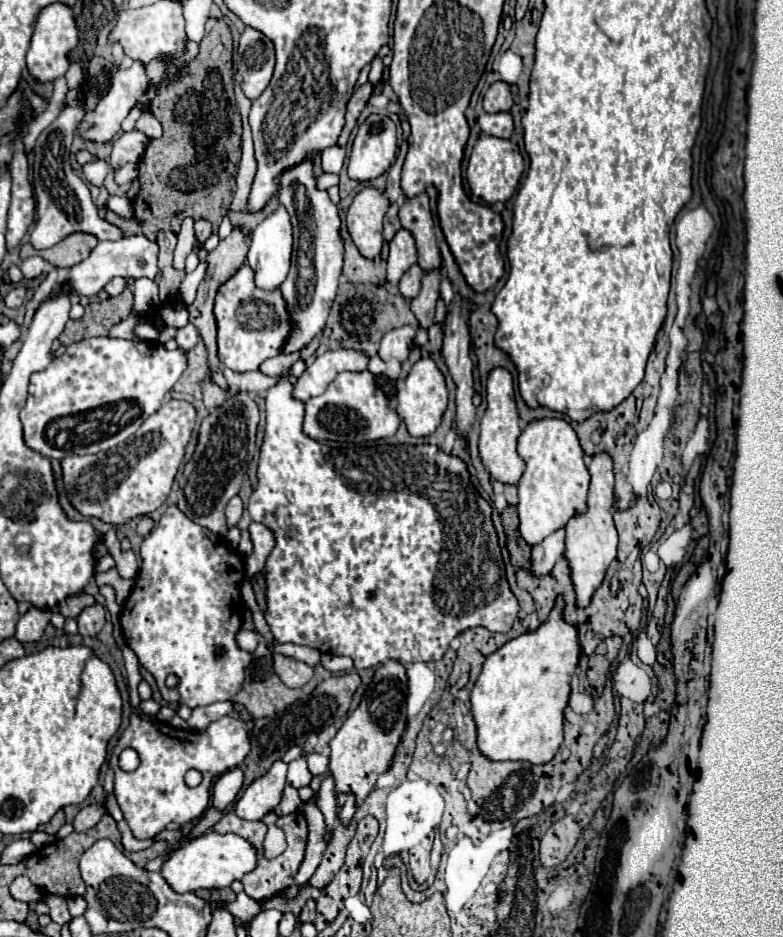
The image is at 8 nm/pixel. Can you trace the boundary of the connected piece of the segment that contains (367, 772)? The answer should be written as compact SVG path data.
M389 659L381 667L377 667L373 681L365 689L365 695L359 707L349 713L343 721L337 735L331 739L331 757L329 771L335 777L337 793L355 793L357 805L369 795L375 787L377 777L389 767L401 735L405 731L405 697L407 697L407 673L405 667Z

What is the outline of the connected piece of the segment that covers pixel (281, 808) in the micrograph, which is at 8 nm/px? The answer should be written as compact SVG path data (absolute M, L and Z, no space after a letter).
M287 785L287 787L283 789L283 795L281 795L279 805L275 807L275 813L277 813L277 815L289 815L289 813L293 813L293 811L299 811L301 805L303 805L303 801L299 799L297 789L291 787L291 785Z

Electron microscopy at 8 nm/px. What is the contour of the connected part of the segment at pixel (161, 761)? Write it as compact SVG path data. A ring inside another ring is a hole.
M131 713L129 727L121 733L117 745L111 751L109 765L115 771L113 793L129 823L135 839L149 839L161 833L169 823L185 825L203 817L209 807L209 791L213 781L243 763L249 755L249 737L245 723L237 715L225 715L213 721L203 733L175 729L163 721L147 721ZM125 747L133 747L139 753L139 767L133 773L125 773L119 765L119 753ZM189 769L201 771L203 779L197 787L185 785L185 773Z

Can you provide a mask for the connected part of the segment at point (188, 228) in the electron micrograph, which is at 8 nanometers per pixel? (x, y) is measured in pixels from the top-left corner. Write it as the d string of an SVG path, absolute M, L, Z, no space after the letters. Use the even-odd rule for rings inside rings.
M185 217L181 221L181 231L179 231L179 241L177 241L177 247L175 247L175 269L183 269L185 265L185 259L187 255L191 253L195 245L195 233L193 233L193 219L191 217Z

